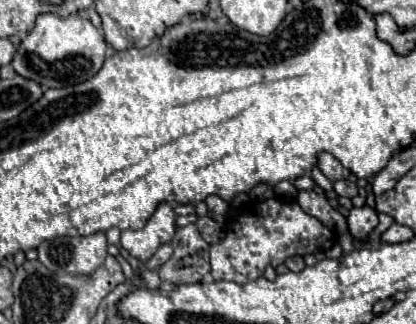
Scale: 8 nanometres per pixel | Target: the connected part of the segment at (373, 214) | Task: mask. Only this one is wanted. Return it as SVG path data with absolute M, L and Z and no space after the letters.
M363 205L359 209L353 207L349 211L347 223L349 223L349 231L355 239L365 239L377 227L377 211L371 209L369 205Z

